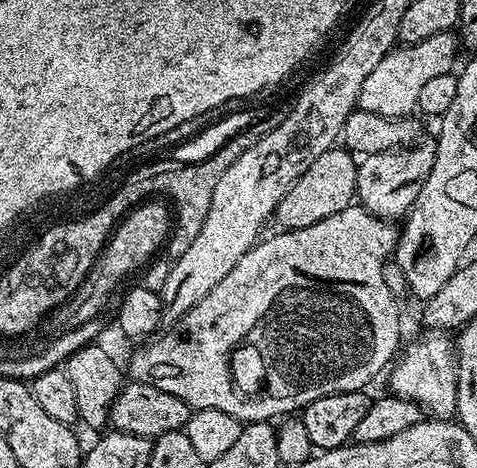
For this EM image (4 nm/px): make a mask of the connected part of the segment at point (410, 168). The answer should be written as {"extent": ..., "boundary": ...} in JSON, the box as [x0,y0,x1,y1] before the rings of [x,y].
{"extent":[356,138,436,222],"boundary":[[[426,138],[419,139],[409,148],[395,148],[393,152],[361,157],[356,178],[357,203],[381,220],[394,222],[405,217],[412,202],[416,202],[416,194],[420,194],[420,186],[424,178],[428,178],[435,158],[436,143]]]}

